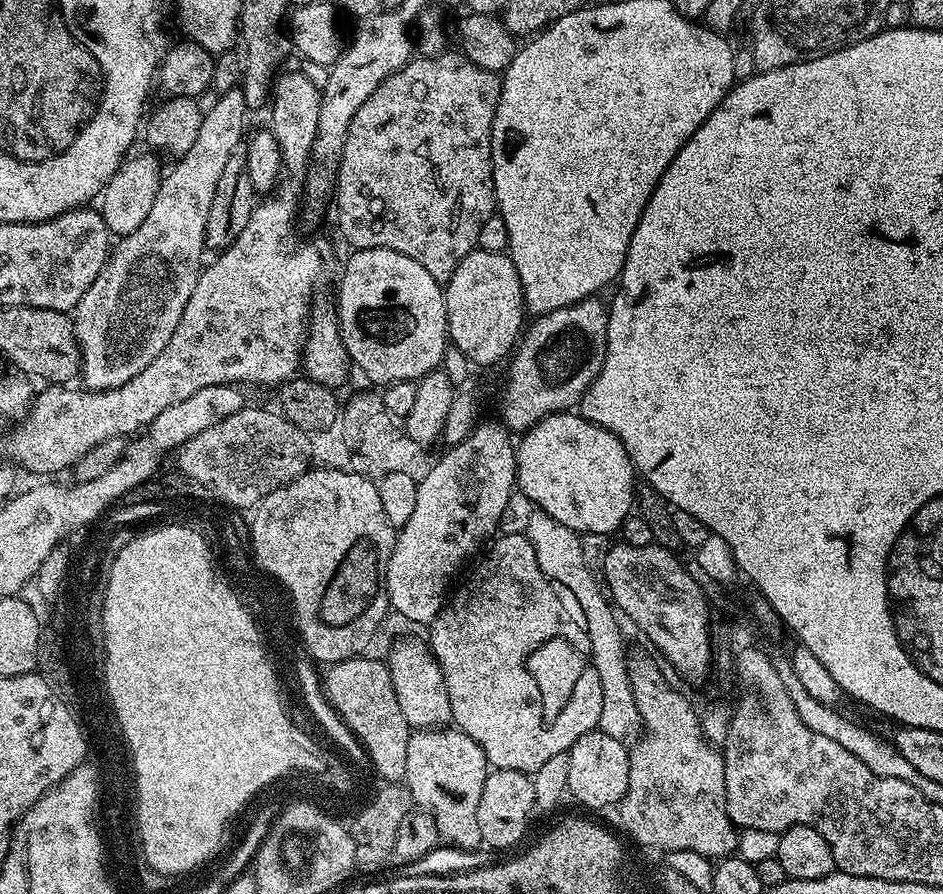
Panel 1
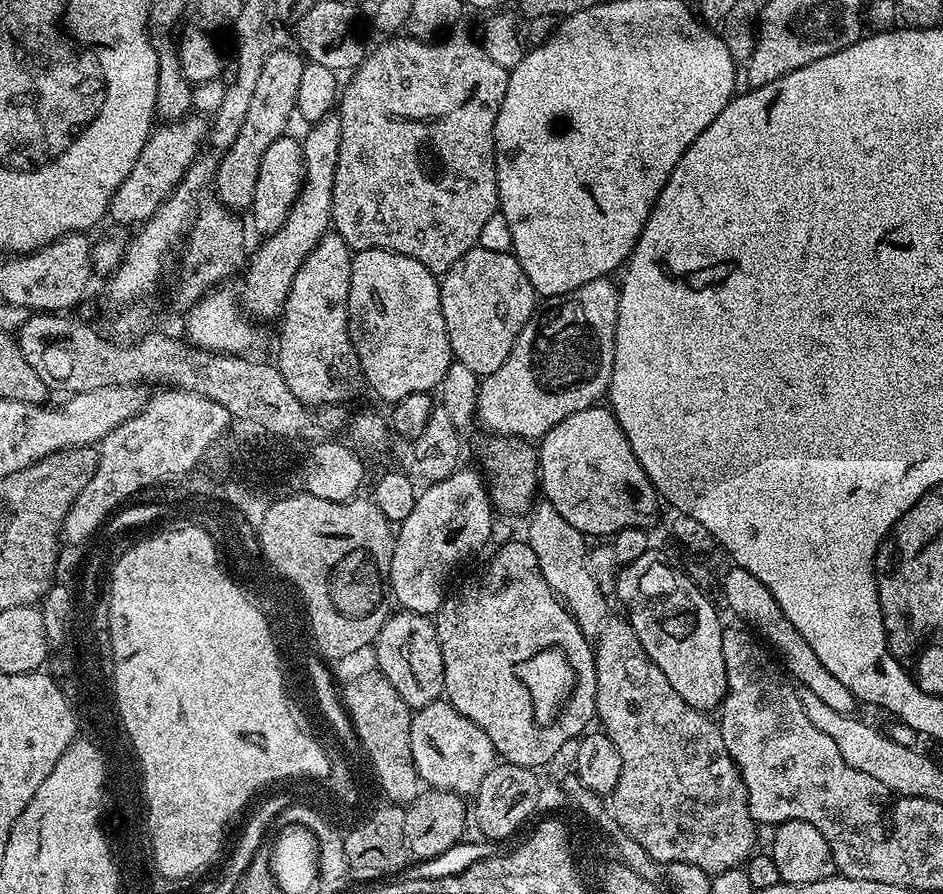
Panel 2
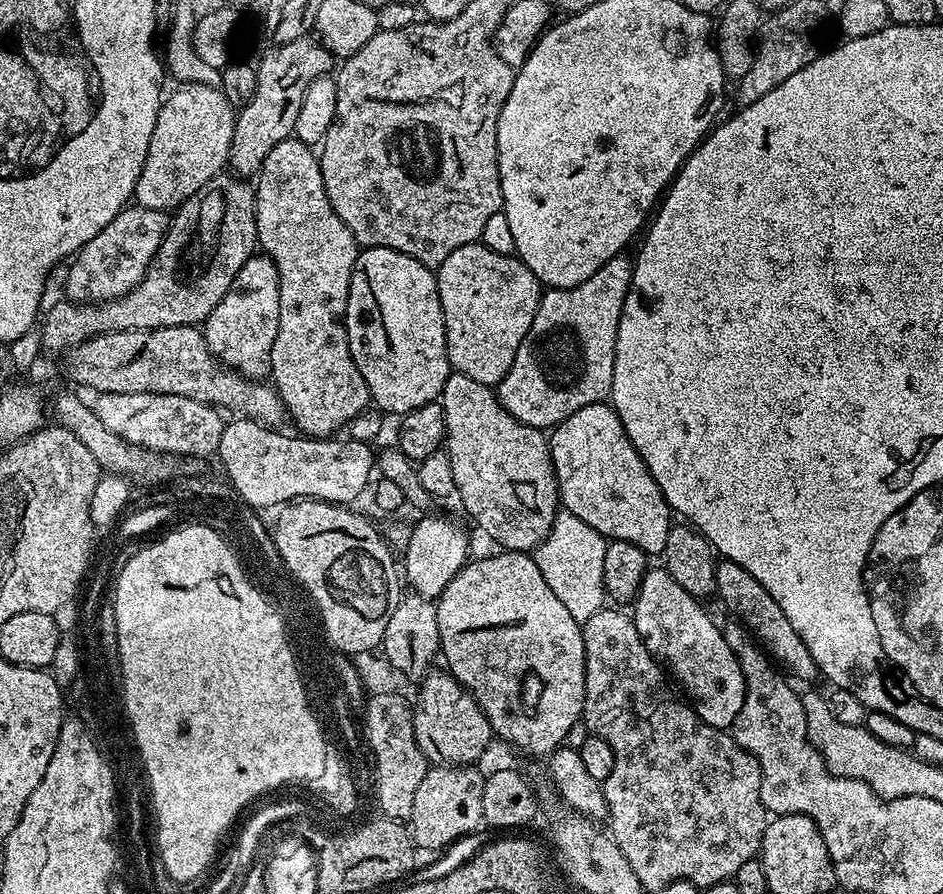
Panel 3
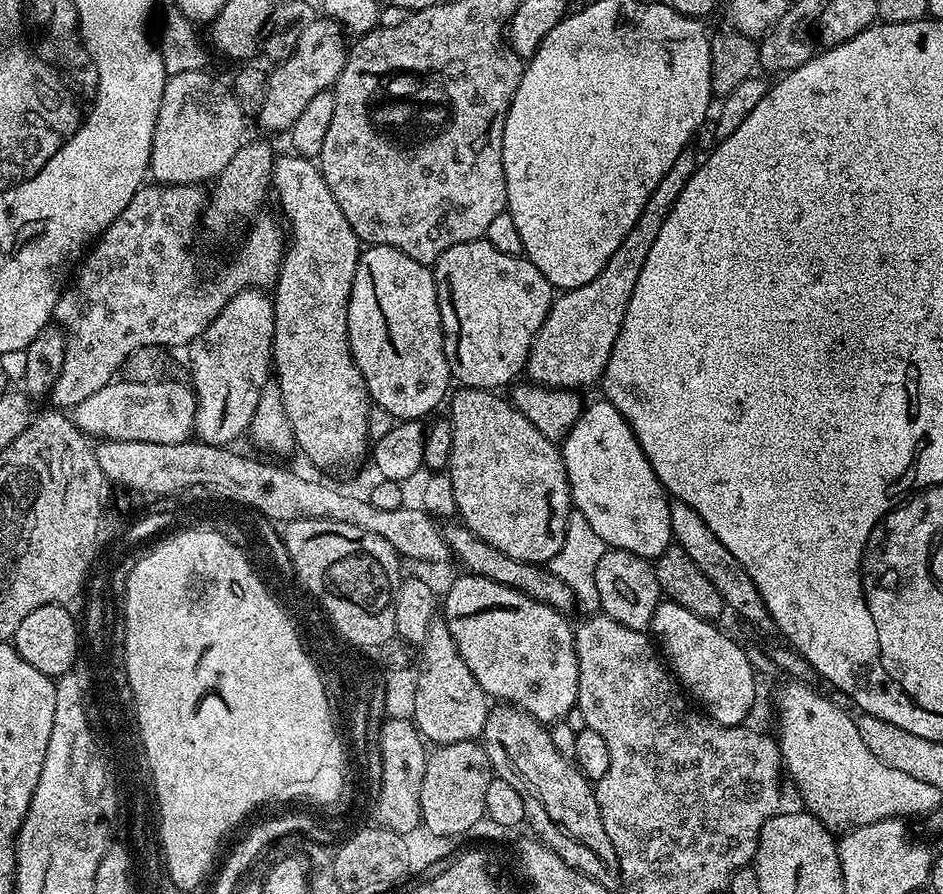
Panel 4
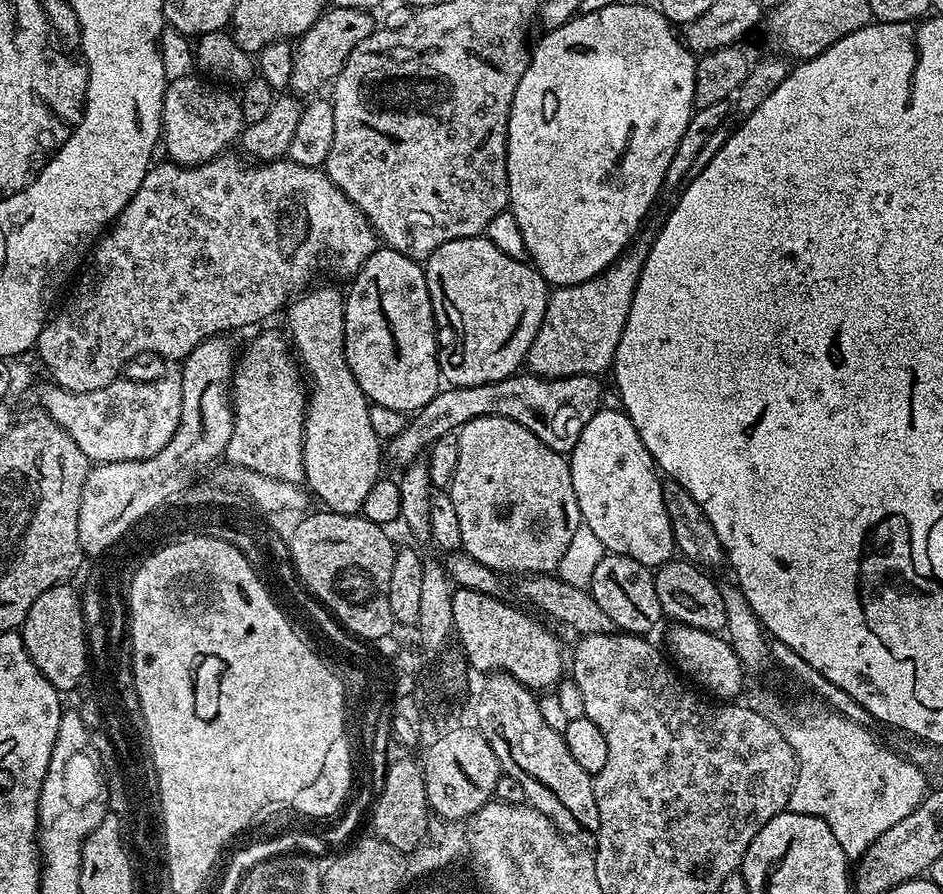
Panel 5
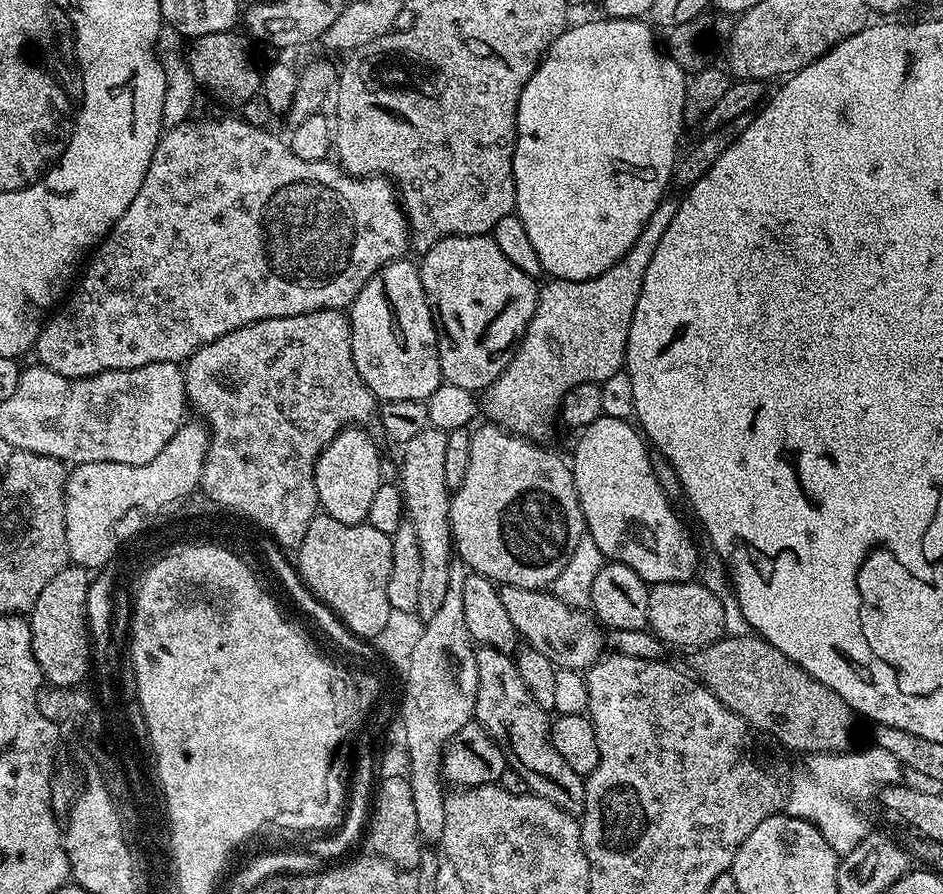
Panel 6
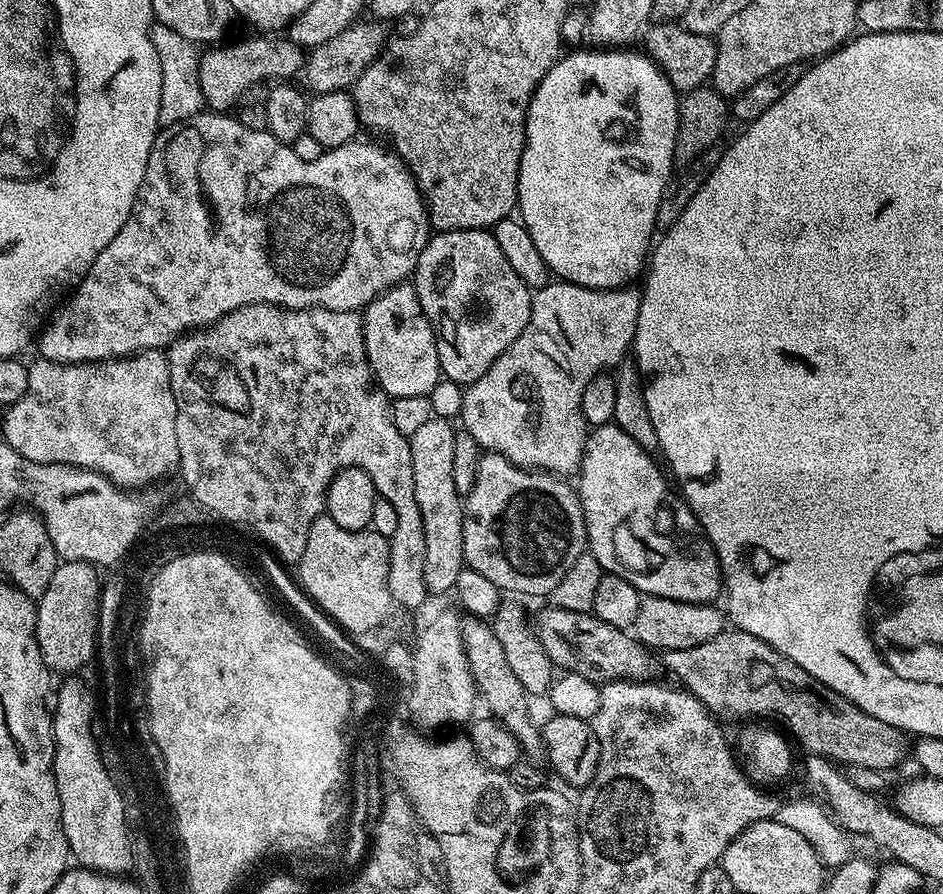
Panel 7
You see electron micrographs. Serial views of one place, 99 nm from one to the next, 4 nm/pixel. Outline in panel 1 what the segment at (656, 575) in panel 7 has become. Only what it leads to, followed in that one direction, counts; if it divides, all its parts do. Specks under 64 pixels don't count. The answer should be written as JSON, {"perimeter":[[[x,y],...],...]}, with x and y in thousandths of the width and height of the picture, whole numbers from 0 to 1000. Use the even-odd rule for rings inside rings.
{"perimeter":[[[603,459],[578,465],[565,479],[555,484],[550,492],[546,502],[546,540],[550,549],[551,546],[556,549],[558,558],[568,563],[565,565],[572,572],[583,575],[583,579],[592,579],[596,588],[604,588],[604,593],[613,597],[629,595],[632,600],[641,600],[644,595],[652,596],[659,584],[671,572],[677,529],[671,523],[670,515],[664,508],[660,494],[649,483]]]}

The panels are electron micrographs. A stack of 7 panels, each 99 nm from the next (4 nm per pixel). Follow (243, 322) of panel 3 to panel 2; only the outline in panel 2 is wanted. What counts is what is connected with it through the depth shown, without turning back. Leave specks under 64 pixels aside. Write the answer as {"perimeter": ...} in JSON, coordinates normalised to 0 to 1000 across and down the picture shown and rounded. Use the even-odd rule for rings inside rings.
{"perimeter":[[[349,128],[332,138],[327,145],[328,148],[320,152],[322,206],[318,209],[318,217],[305,234],[305,243],[298,255],[288,263],[279,265],[275,270],[277,273],[271,279],[266,279],[257,304],[259,319],[252,322],[252,334],[258,348],[273,359],[292,359],[298,352],[308,329],[308,320],[312,315],[312,306],[316,306],[320,293],[349,258],[352,248],[354,190],[358,183],[358,168],[363,159],[361,131]]]}

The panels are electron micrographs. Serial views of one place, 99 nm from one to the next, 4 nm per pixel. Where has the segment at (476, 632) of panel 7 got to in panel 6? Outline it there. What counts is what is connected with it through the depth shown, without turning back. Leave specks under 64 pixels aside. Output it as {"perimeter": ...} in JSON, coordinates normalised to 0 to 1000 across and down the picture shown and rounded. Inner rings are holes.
{"perimeter":[[[509,723],[505,725],[507,740],[507,781],[505,782],[504,809],[511,811],[527,832],[538,841],[538,858],[549,861],[558,870],[561,883],[572,894],[587,897],[598,908],[618,909],[619,874],[585,833],[585,815],[580,795],[572,792],[563,780],[554,756],[547,747],[546,737],[529,725]]]}

